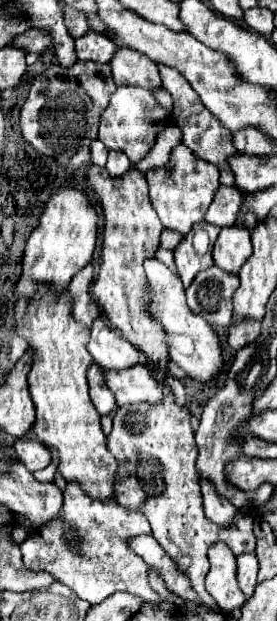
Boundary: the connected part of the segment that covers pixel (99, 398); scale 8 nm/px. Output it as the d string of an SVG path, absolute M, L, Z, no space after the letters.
M92 363L88 369L88 385L90 385L90 399L96 407L96 411L100 415L108 415L116 407L116 401L106 385L106 379L102 377L102 373L104 373L104 369L98 367L96 363Z

